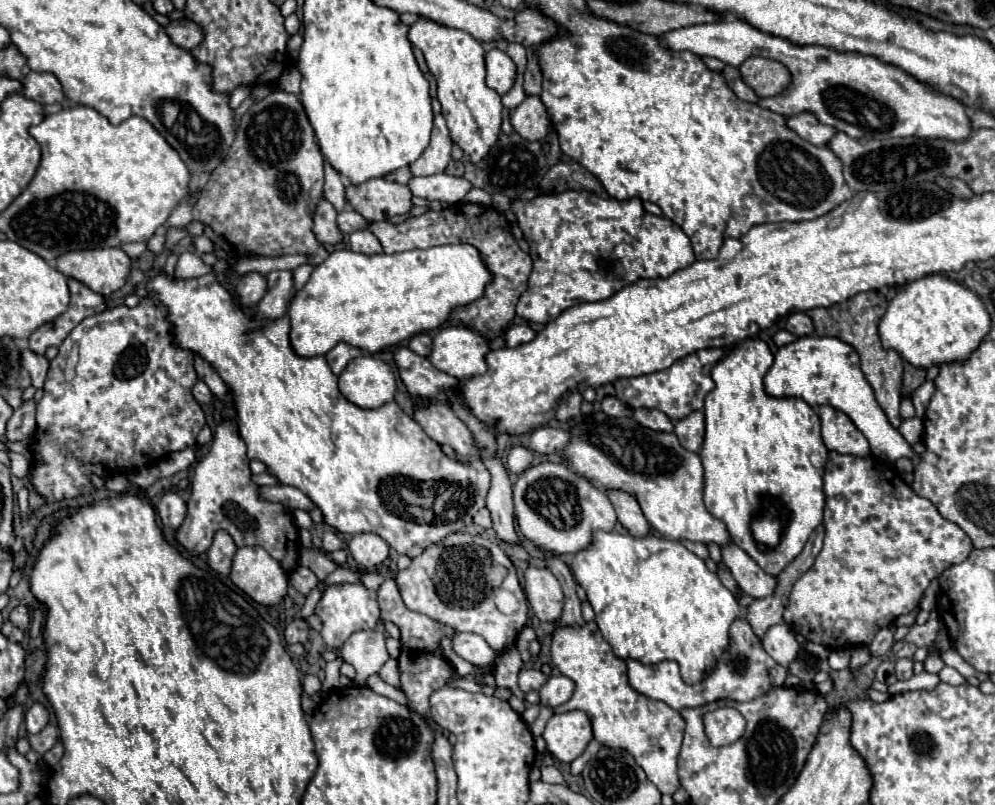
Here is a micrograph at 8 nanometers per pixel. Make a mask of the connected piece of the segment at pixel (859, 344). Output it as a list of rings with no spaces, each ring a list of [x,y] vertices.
[[[867,291],[867,293],[859,293],[843,303],[825,307],[825,309],[811,309],[811,319],[815,323],[815,333],[817,335],[831,335],[837,339],[843,339],[845,343],[849,343],[861,359],[861,369],[865,373],[865,379],[869,381],[869,385],[875,391],[875,397],[881,405],[881,409],[885,411],[889,423],[893,427],[899,427],[901,417],[899,417],[899,403],[901,403],[901,379],[903,379],[903,359],[891,351],[891,349],[883,349],[881,341],[879,341],[879,321],[887,311],[887,299],[881,291]]]

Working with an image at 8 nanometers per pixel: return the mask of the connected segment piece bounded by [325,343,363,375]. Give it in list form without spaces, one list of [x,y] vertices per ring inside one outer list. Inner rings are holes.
[[[339,343],[339,345],[335,345],[325,357],[327,357],[327,361],[329,361],[331,371],[333,371],[335,375],[339,375],[339,373],[347,367],[347,363],[349,363],[351,359],[359,357],[361,353],[363,353],[363,351],[357,349],[357,347],[351,347],[351,345],[347,345],[347,343]]]

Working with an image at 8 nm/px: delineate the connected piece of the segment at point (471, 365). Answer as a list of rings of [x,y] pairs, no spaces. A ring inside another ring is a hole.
[[[449,325],[433,337],[429,361],[439,371],[463,381],[487,371],[487,351],[491,349],[477,331],[461,325]]]

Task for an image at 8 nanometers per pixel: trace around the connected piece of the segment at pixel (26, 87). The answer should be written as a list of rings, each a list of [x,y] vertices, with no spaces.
[[[29,71],[23,79],[23,95],[41,105],[65,105],[65,93],[59,79],[51,73]]]

